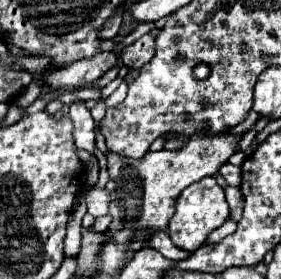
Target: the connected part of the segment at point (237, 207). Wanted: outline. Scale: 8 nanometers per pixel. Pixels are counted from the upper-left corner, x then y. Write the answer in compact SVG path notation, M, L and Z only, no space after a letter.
M227 186L225 188L225 194L227 194L229 208L231 208L231 218L233 220L239 220L241 214L243 214L243 194L241 194L241 190Z

